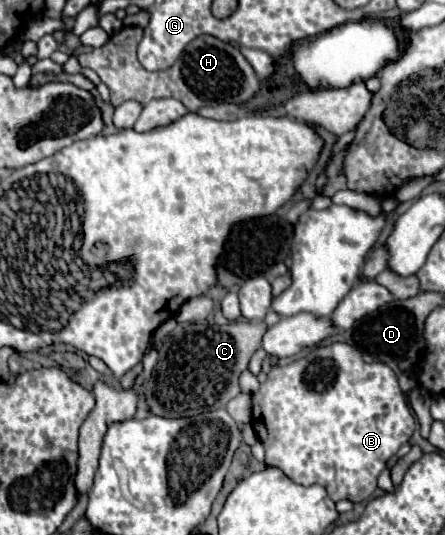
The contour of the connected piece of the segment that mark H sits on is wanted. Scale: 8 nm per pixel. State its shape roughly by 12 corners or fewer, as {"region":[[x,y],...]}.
{"region":[[124,26],[78,56],[112,106],[176,98],[190,112],[244,104],[260,80],[236,46],[192,40],[168,70],[144,70],[144,30]]}

